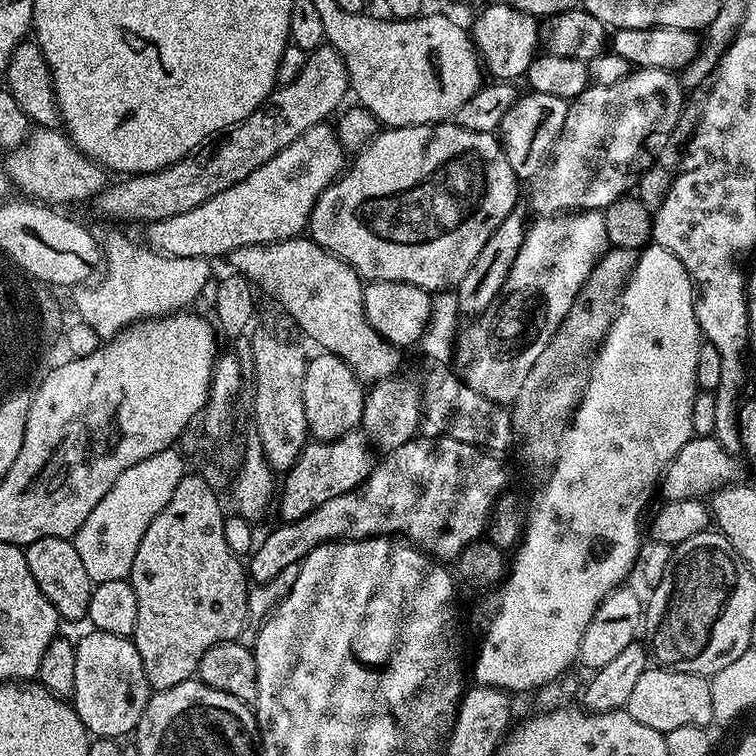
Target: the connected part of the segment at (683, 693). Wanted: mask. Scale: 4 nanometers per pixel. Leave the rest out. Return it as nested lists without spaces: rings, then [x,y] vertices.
[[[649,666],[634,685],[626,710],[630,718],[642,722],[642,726],[650,726],[650,730],[665,734],[670,730],[678,730],[678,726],[708,728],[713,723],[710,683],[705,677],[689,672],[675,672],[673,668]]]

